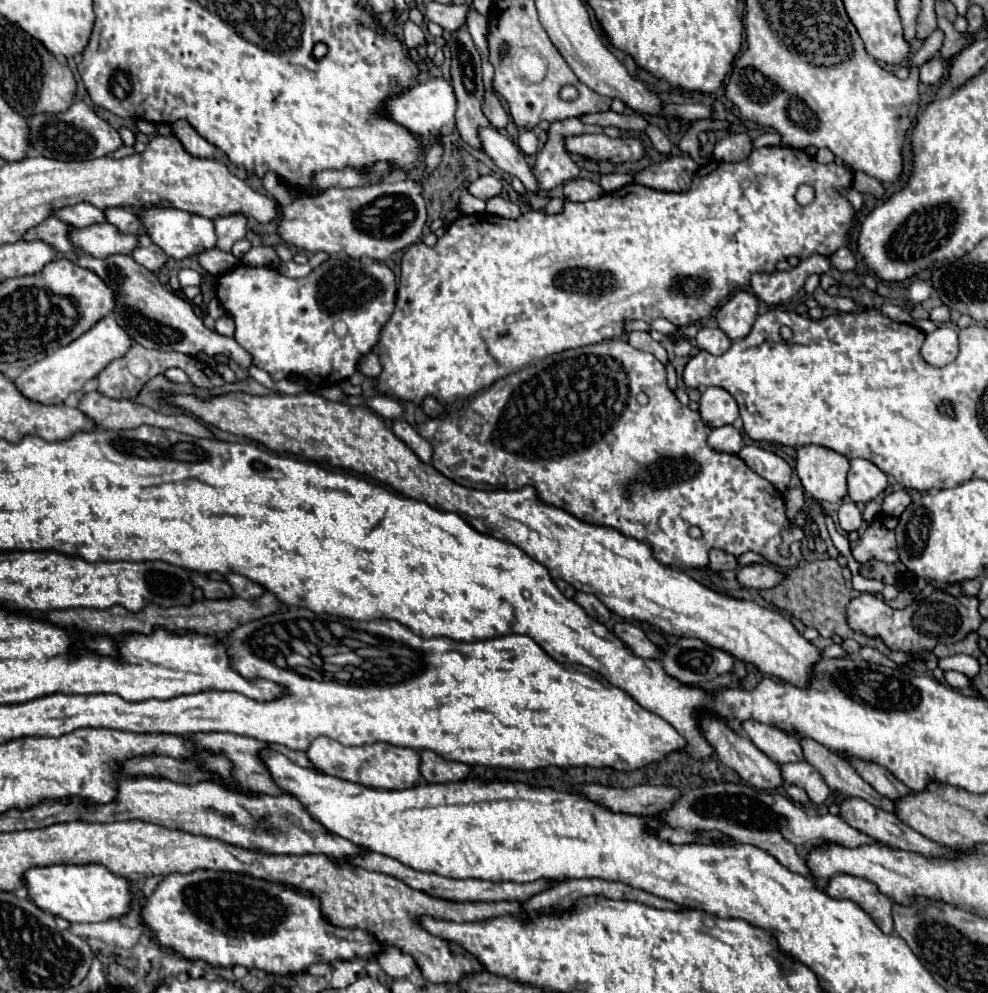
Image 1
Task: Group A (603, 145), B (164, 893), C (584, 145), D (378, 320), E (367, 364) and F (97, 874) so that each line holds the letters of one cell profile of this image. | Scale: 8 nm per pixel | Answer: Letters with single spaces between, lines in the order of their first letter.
A C
B
D
E
F

